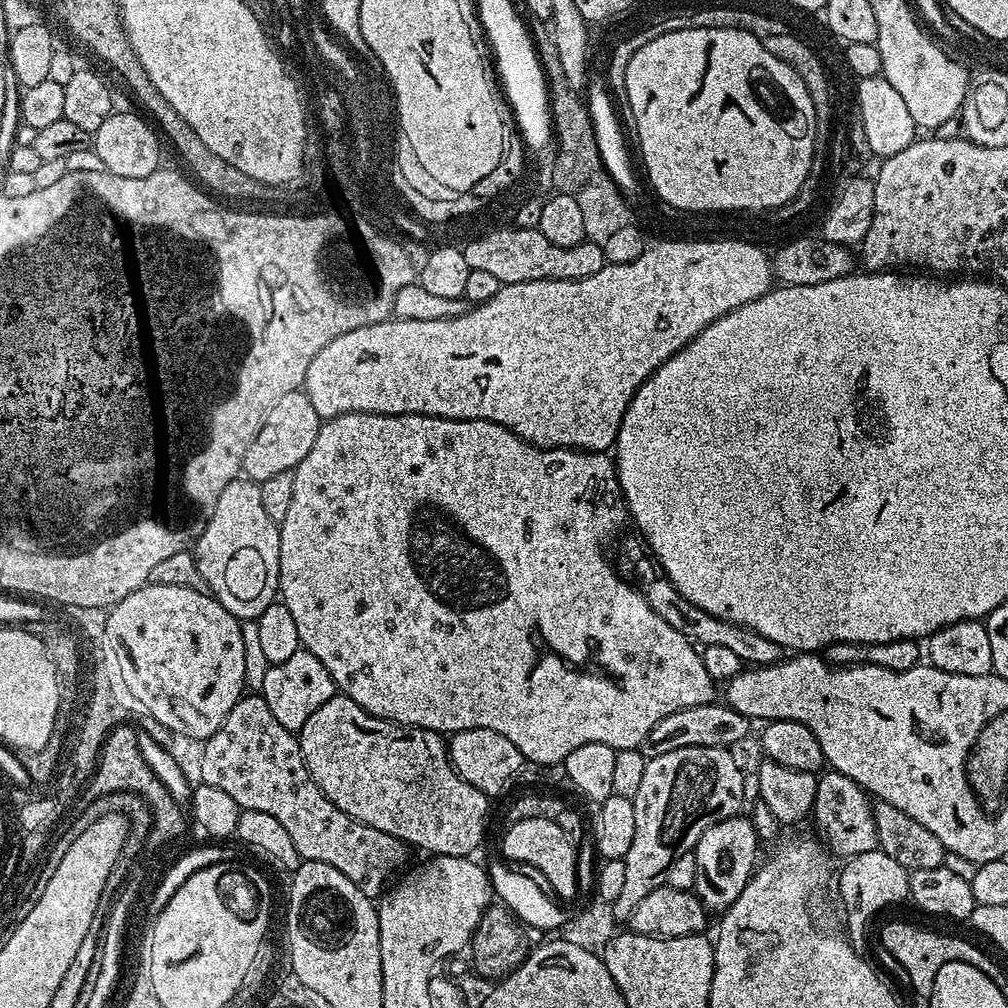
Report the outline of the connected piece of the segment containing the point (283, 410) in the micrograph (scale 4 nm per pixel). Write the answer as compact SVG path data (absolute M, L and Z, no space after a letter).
M291 392L282 394L278 402L264 416L256 436L248 443L244 455L243 475L255 482L274 478L274 474L292 472L310 454L310 446L314 446L314 438L318 438L318 430L322 417L314 410L307 392Z

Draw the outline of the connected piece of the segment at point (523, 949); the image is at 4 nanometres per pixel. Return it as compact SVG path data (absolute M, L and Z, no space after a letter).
M489 906L481 910L467 935L472 938L476 952L476 970L482 976L494 978L496 988L505 989L510 980L520 975L524 968L534 961L537 952L543 951L548 941L547 933L538 928L532 928L520 920L514 910L505 906Z

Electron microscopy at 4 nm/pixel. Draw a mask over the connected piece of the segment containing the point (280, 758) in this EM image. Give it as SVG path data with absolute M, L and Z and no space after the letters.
M245 694L239 702L226 714L226 722L218 726L218 730L210 739L203 741L205 754L202 761L202 781L210 786L218 786L218 790L230 794L234 802L238 802L241 810L262 810L262 814L270 814L278 821L294 842L301 861L313 860L326 862L326 866L334 866L338 874L346 874L362 894L373 898L379 897L389 887L392 875L408 860L409 845L403 844L394 834L382 834L382 830L374 830L374 826L366 826L354 818L350 818L314 782L310 770L304 761L299 739L270 714L270 706L266 706L263 695Z

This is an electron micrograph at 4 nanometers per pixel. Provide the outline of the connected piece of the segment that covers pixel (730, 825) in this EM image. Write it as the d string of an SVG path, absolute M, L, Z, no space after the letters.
M737 814L710 826L698 838L696 847L695 893L709 913L722 914L746 890L748 879L758 867L756 860L756 828L744 817Z

